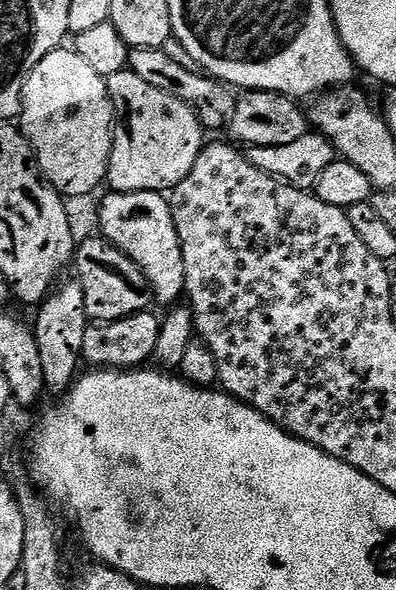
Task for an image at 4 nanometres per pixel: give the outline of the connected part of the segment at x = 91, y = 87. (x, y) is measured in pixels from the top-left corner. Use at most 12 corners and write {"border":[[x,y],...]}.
{"border":[[73,48],[32,68],[20,129],[67,199],[106,182],[114,107]]}

